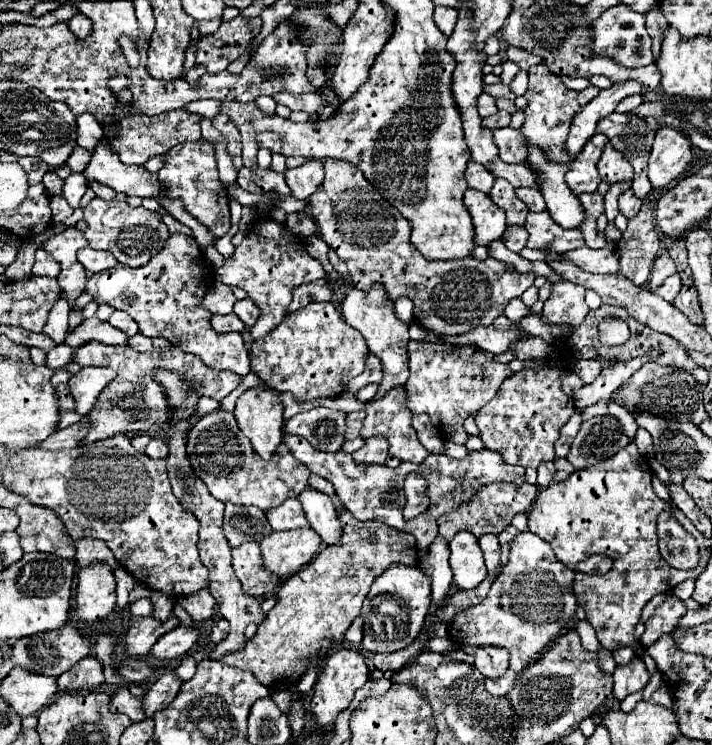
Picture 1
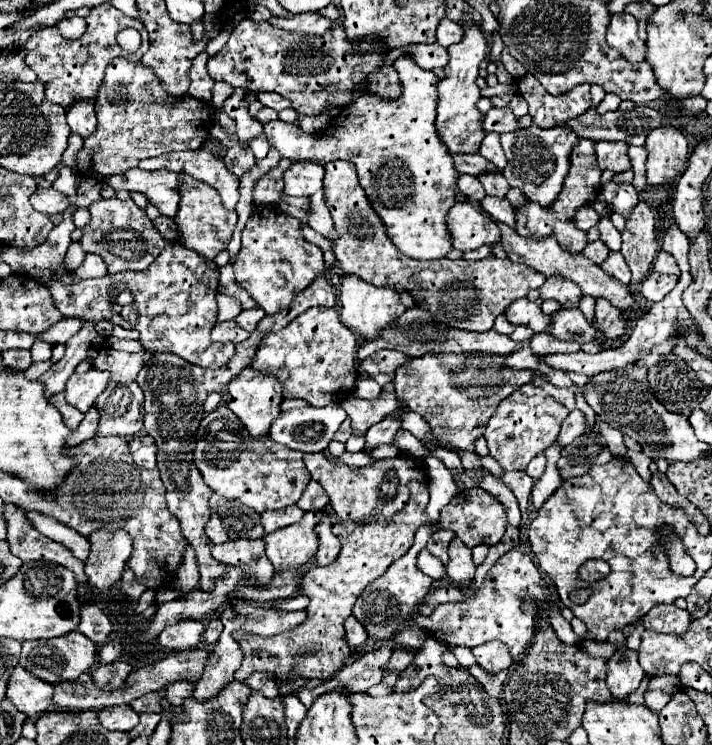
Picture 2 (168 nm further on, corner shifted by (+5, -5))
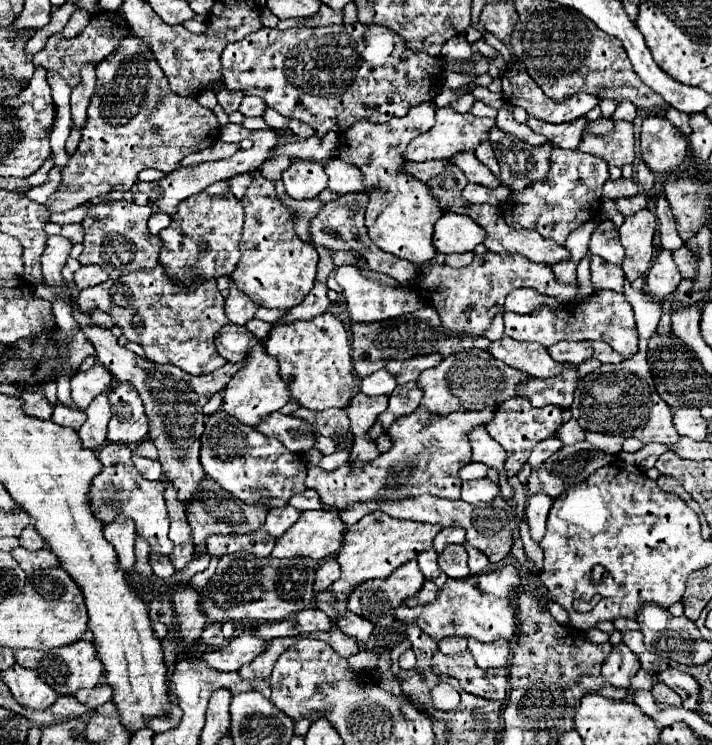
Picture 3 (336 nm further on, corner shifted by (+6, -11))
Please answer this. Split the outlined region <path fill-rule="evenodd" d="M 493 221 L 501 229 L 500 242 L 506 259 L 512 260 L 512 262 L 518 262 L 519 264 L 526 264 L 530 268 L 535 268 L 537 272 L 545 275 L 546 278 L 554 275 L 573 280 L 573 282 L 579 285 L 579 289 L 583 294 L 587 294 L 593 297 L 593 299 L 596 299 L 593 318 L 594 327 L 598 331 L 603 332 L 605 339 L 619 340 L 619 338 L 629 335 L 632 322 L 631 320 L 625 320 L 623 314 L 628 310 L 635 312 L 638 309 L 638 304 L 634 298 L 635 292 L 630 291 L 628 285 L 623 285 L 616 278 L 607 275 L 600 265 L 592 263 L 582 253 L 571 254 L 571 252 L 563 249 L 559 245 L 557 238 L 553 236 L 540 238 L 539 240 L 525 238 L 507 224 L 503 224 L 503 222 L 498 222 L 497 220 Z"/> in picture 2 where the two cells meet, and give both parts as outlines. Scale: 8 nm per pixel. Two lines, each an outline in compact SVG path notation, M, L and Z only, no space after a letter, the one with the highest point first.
M493 220L499 225L501 229L500 242L502 244L502 250L506 255L506 259L512 260L512 262L518 262L519 264L526 264L530 268L535 268L537 272L545 275L546 278L551 276L559 276L562 278L568 278L573 280L579 285L579 289L583 294L593 297L593 299L603 298L607 300L615 308L619 310L632 310L635 312L638 309L638 304L634 298L635 292L630 291L628 285L623 285L616 278L612 278L607 275L600 267L600 265L594 264L585 257L582 253L571 254L567 250L563 249L557 238L548 236L548 238L525 238L518 234L513 228L510 228L503 222Z
M603 298L596 299L594 309L594 327L603 332L607 340L619 340L629 335L632 328L631 320L623 318L624 310L619 310Z

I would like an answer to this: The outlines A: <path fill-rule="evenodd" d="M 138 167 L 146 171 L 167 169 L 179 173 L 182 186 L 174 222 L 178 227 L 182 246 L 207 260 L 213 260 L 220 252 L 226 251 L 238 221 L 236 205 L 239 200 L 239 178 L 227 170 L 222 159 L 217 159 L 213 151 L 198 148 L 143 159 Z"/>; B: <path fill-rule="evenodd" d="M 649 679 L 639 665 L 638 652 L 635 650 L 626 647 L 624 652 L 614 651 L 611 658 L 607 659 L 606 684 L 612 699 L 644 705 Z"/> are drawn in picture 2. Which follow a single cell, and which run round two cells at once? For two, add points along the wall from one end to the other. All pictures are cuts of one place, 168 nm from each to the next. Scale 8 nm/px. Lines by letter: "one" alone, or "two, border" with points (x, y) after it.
A: two, border (179, 173), (184, 171), (208, 183), (216, 191), (222, 203), (227, 208), (235, 210)
B: two, border (644, 674), (639, 685), (626, 699)

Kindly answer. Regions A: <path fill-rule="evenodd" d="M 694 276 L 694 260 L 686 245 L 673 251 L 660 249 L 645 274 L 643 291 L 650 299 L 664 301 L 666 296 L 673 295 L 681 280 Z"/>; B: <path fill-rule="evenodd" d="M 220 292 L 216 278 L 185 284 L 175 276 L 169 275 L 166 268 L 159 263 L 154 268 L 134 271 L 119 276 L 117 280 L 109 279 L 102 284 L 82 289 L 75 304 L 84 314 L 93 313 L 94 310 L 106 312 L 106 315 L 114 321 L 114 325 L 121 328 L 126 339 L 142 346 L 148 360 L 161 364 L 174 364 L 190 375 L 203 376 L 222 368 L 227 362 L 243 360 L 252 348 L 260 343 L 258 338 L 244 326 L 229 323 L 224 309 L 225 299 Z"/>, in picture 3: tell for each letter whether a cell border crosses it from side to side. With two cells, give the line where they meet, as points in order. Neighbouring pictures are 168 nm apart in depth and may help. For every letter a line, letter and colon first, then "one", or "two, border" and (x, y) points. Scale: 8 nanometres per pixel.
A: two, border (672, 251), (671, 258), (683, 278)
B: two, border (228, 323), (214, 338), (215, 349), (227, 361)

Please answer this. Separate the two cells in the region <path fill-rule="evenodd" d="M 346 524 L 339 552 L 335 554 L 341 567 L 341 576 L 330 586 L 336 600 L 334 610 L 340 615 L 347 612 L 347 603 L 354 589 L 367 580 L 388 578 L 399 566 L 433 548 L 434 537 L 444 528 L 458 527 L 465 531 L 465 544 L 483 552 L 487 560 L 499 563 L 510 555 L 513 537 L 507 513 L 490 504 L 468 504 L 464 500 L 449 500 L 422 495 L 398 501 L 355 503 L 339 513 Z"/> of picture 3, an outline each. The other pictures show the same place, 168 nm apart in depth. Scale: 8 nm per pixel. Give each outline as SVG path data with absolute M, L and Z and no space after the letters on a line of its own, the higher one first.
M422 495L418 498L403 498L398 501L388 502L370 502L370 503L355 503L351 507L339 513L340 519L347 527L353 526L359 522L365 514L373 510L382 510L396 519L415 520L417 522L426 522L429 524L438 524L442 528L458 527L465 531L465 544L470 547L477 548L483 552L487 560L492 563L499 563L506 556L510 555L512 548L513 537L511 525L507 520L507 513L499 508L493 508L490 504L468 504L464 500L449 500L436 496Z
M373 510L353 526L347 527L343 532L341 548L334 555L341 567L341 576L329 589L336 597L332 602L334 610L340 615L346 614L348 599L355 588L367 580L388 578L399 566L417 559L422 552L433 548L434 537L441 530L443 528L438 524L396 519L382 510Z

